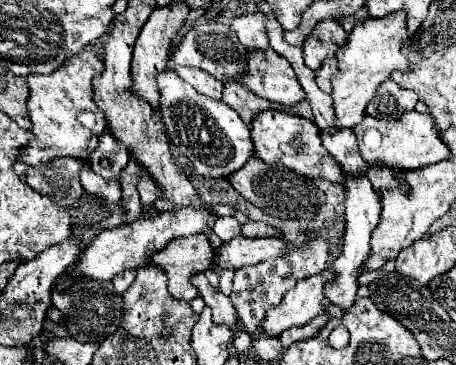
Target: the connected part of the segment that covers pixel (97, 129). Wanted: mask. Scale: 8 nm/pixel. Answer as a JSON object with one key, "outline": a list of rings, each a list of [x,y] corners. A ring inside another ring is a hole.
{"outline":[[[81,50],[79,54],[73,54],[59,70],[55,70],[53,74],[33,74],[27,76],[31,94],[29,94],[29,118],[33,122],[33,140],[29,142],[29,146],[21,152],[19,160],[29,164],[29,166],[37,166],[37,164],[49,164],[57,158],[79,158],[79,160],[87,160],[91,156],[91,152],[97,148],[99,144],[99,136],[107,130],[107,120],[105,114],[101,112],[101,108],[97,106],[97,102],[93,100],[93,78],[99,76],[103,72],[103,60],[87,50]]]}

